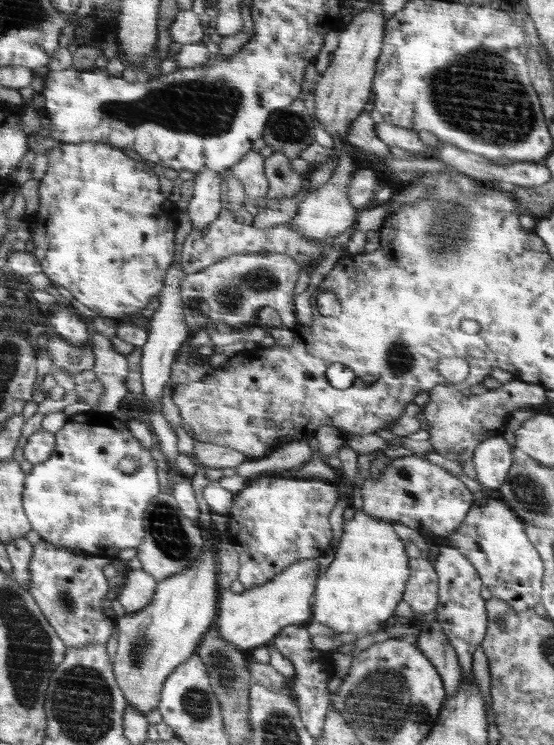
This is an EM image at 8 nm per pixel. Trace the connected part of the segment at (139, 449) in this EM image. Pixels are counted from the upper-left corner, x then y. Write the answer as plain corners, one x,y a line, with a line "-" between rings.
94,410
69,418
66,426
57,432
57,453
50,460
35,465
26,484
25,510
33,529
43,540
113,560
122,550
137,549
146,540
145,513
163,492
158,464
152,452
133,434
131,424

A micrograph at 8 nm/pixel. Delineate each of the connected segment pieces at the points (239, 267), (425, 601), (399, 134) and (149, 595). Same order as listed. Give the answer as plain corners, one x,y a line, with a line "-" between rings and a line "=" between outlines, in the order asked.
240,253
194,274
186,275
182,283
182,302
186,308
186,322
193,335
202,330
215,330
215,324
225,322
234,329
250,322
254,312
270,306
278,312
284,327
297,323
294,286
301,266
286,253
=
424,557
410,559
410,578
402,598
410,607
420,613
429,613
438,606
438,578
=
386,121
376,123
376,136
389,147
398,147
414,155
428,155
431,152
431,147
420,140
416,131
=
145,568
132,569
127,579
123,590
119,591
118,599
127,614
136,614
154,602
159,580

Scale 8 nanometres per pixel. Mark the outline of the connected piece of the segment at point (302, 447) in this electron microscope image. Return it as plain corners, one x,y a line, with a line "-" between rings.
295,441
278,447
269,456
260,459
246,459
239,464
232,472
240,476
255,478
262,472
287,473
294,466
303,466
310,462
312,448
305,441

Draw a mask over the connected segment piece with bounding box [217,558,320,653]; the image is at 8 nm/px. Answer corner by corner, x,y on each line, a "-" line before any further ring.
302,559
286,567
272,580
240,593
233,593
228,587
222,589
219,614
220,635
234,644
239,652
267,646
285,626
303,625
310,618
310,598
317,586
318,560

